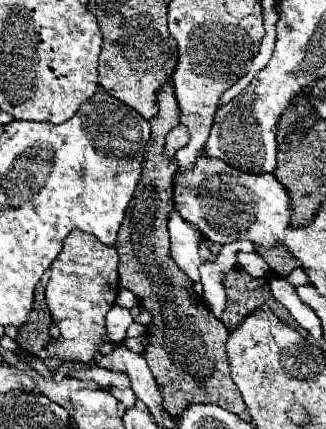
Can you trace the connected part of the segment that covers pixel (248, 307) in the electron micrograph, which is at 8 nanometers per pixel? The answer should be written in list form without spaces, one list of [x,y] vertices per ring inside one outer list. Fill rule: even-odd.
[[[236,266],[226,276],[226,294],[228,306],[224,310],[222,322],[230,332],[236,330],[242,324],[242,320],[256,312],[260,306],[268,306],[284,324],[298,330],[304,338],[308,338],[308,332],[300,328],[300,324],[288,314],[288,310],[272,296],[268,278],[254,278],[244,268]]]

